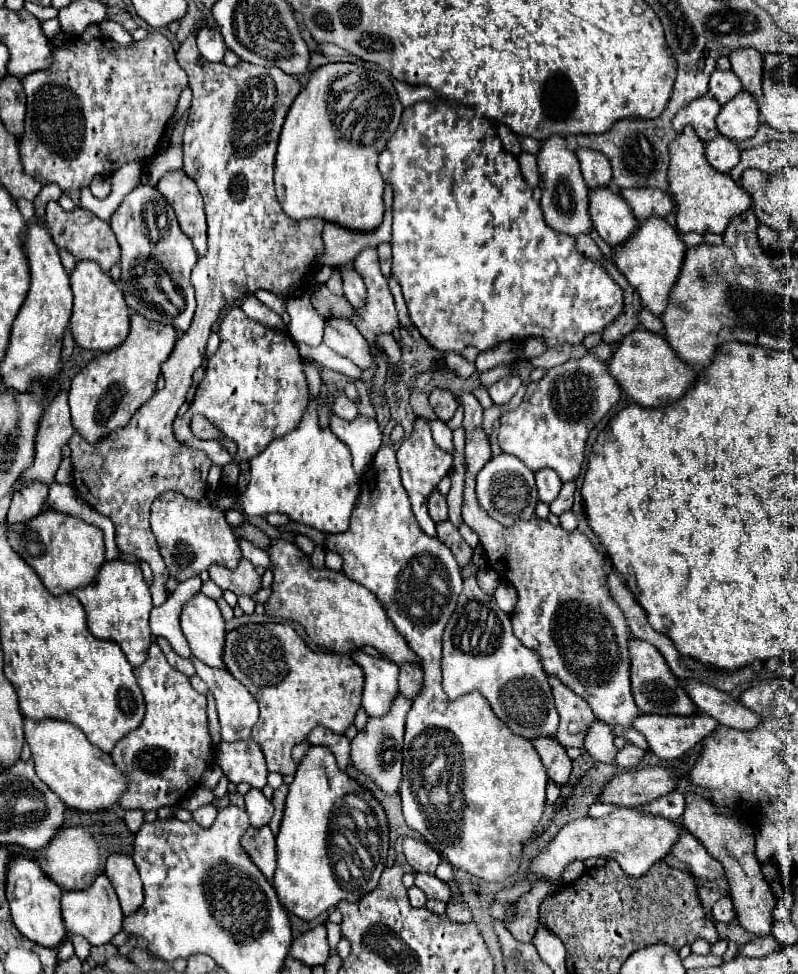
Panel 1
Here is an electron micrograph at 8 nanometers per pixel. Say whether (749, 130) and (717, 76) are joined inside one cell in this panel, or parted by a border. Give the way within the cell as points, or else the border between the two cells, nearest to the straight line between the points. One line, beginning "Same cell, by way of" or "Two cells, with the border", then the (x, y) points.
Two cells, with the border (722, 106), (726, 105), (728, 101), (733, 100), (734, 97), (737, 97), (743, 90)

